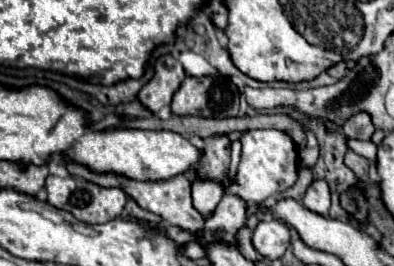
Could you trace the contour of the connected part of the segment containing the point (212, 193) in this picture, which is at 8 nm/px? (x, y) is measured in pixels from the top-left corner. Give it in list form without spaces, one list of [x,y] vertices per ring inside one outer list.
[[[194,182],[192,184],[192,204],[202,214],[208,216],[222,198],[222,186],[214,182]]]

